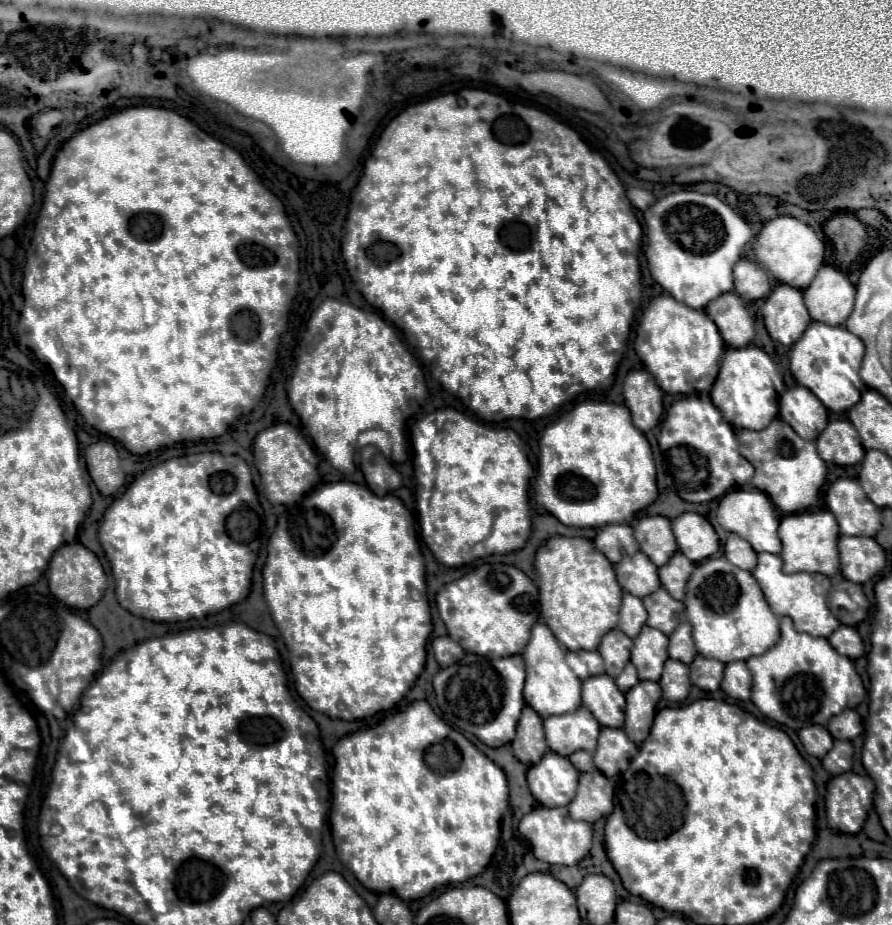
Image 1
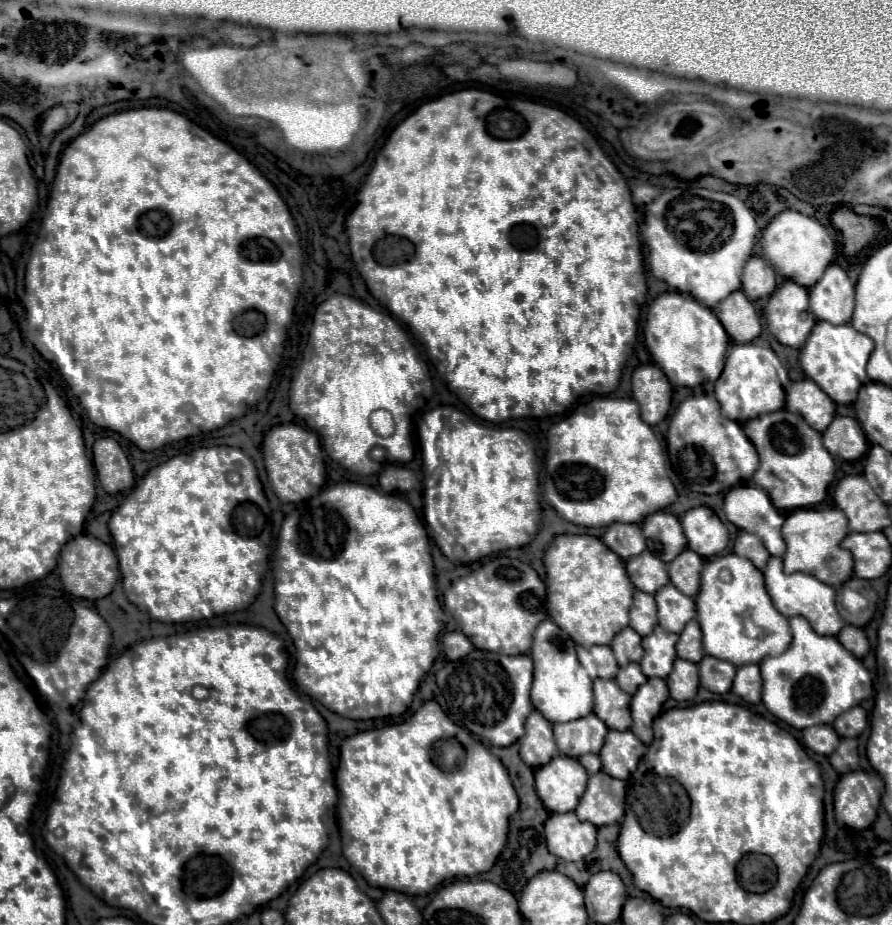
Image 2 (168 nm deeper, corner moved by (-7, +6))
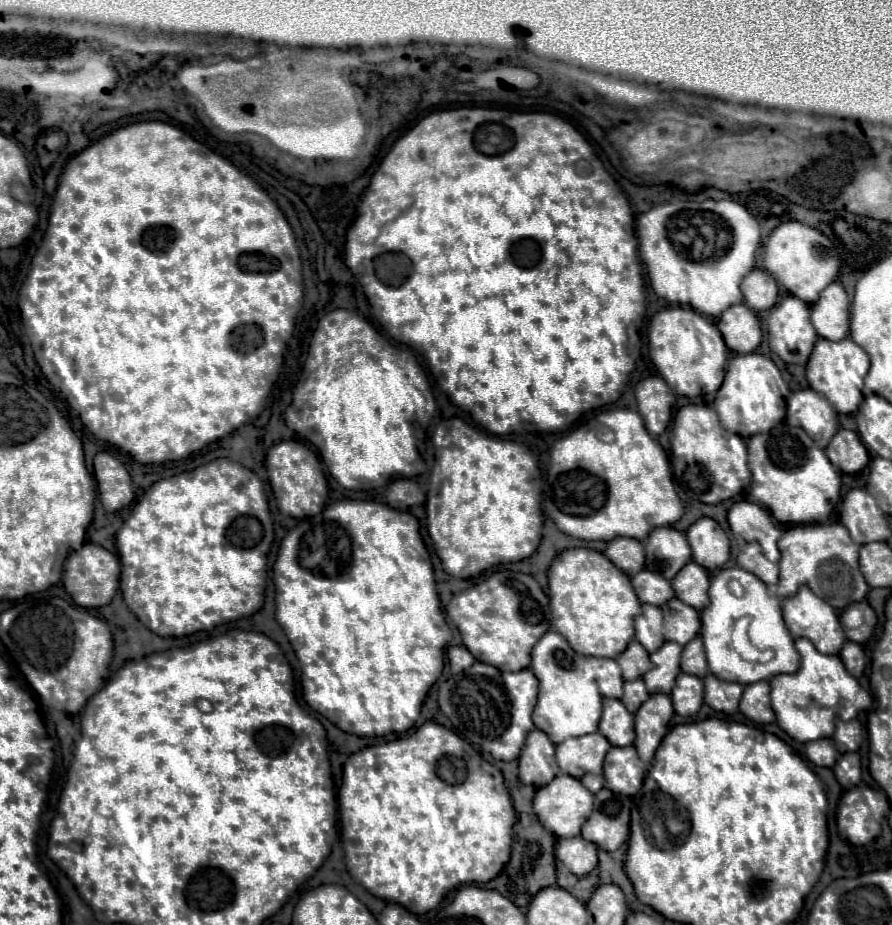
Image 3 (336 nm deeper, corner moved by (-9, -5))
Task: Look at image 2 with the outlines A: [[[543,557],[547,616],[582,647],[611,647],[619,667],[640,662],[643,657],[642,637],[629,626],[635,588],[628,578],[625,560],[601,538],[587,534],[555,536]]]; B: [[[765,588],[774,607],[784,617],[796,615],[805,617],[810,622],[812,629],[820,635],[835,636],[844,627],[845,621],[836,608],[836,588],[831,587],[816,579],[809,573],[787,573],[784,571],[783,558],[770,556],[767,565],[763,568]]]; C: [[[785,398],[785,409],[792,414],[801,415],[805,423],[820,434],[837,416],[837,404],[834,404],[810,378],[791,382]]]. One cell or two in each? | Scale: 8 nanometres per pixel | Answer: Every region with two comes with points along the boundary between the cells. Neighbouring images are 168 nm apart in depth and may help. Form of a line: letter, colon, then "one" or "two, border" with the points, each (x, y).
A: two, border (628, 626), (623, 627), (612, 638), (609, 645)
B: one
C: one

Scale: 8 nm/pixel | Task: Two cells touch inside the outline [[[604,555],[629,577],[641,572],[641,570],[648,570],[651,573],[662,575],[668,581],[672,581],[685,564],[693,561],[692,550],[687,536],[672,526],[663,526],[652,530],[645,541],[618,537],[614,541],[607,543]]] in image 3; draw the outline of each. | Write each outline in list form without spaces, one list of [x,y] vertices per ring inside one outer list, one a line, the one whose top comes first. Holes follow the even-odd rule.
[[[672,526],[652,530],[643,546],[645,570],[660,574],[668,581],[672,581],[685,564],[693,561],[687,536]]]
[[[618,537],[608,542],[604,555],[625,575],[631,577],[645,570],[645,549],[643,541]]]

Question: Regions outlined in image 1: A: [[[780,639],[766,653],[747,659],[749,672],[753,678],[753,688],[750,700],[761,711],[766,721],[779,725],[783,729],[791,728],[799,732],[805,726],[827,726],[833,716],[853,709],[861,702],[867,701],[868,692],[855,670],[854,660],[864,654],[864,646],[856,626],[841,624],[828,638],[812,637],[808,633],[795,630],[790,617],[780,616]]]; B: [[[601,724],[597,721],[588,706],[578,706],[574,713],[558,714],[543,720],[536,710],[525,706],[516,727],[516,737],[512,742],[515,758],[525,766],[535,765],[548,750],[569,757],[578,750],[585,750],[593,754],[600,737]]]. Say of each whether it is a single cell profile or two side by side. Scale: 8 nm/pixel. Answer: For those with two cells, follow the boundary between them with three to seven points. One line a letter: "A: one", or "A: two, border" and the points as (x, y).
A: two, border (828, 638), (828, 642), (839, 653), (853, 660)
B: two, border (544, 720), (543, 731), (548, 749)

